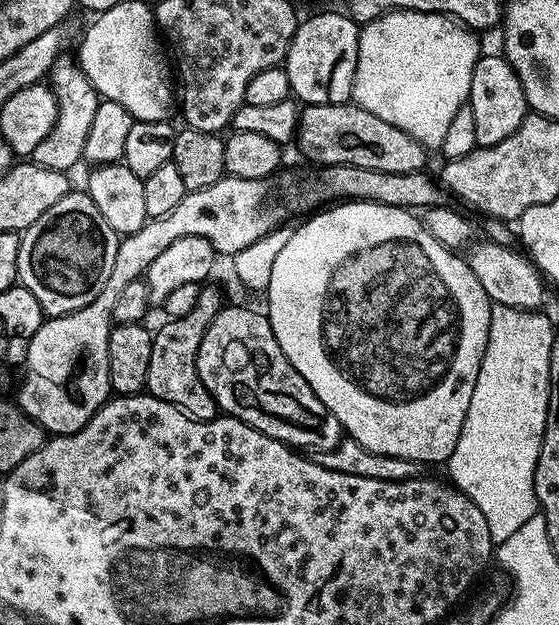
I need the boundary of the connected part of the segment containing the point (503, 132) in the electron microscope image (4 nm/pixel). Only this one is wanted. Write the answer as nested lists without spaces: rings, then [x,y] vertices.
[[[481,55],[479,62],[474,66],[467,107],[474,110],[474,131],[478,134],[476,142],[479,147],[494,146],[502,142],[502,138],[510,138],[510,134],[514,134],[514,130],[522,126],[530,109],[524,97],[522,82],[503,55]]]

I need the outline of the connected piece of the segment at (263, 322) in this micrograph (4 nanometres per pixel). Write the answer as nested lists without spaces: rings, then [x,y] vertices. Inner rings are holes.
[[[221,307],[204,331],[202,346],[198,346],[198,378],[202,378],[202,386],[210,390],[216,400],[217,409],[236,420],[249,424],[254,430],[274,438],[278,442],[291,446],[296,450],[308,450],[313,453],[332,452],[342,438],[342,429],[338,418],[326,410],[326,406],[310,390],[306,378],[294,370],[294,366],[282,354],[282,346],[278,346],[278,338],[272,329],[267,315],[263,311],[255,312],[252,308]]]

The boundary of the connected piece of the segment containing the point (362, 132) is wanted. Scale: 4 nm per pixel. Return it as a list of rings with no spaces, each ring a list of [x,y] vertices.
[[[355,102],[347,104],[304,104],[300,110],[300,124],[296,127],[295,143],[300,144],[300,152],[316,166],[345,164],[346,166],[362,166],[366,170],[382,170],[390,174],[410,174],[425,171],[429,149],[419,144],[406,130],[398,130],[398,126],[390,126],[390,122],[382,122],[378,114],[370,114]]]

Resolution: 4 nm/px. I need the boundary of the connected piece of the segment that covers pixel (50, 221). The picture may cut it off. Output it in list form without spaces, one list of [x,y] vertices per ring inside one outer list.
[[[69,190],[38,222],[24,229],[20,236],[16,279],[38,298],[45,317],[70,314],[98,298],[102,286],[106,286],[106,278],[110,278],[120,241],[121,237],[110,230],[87,191]]]

